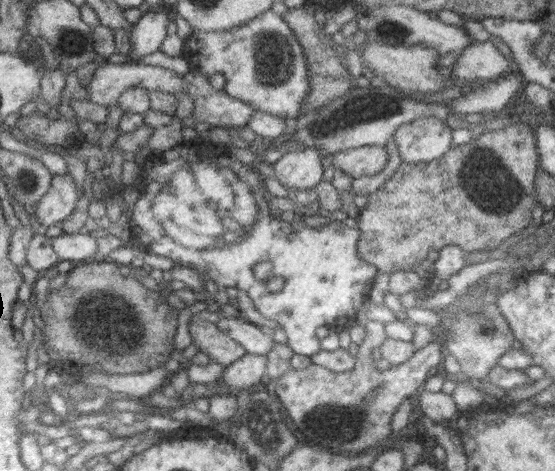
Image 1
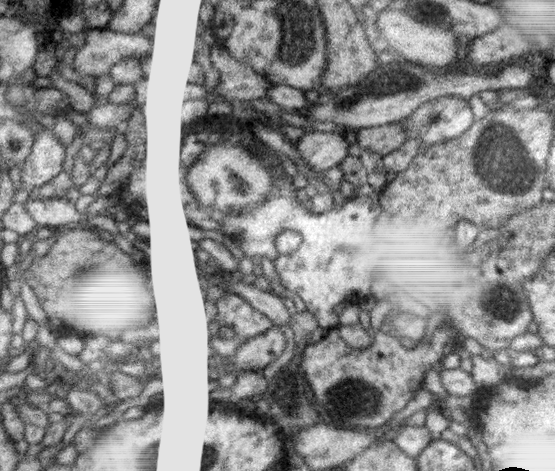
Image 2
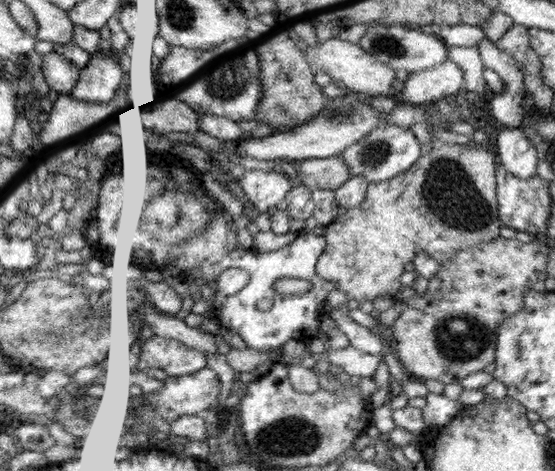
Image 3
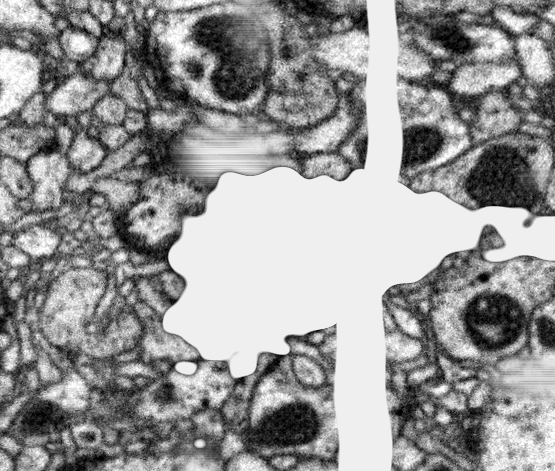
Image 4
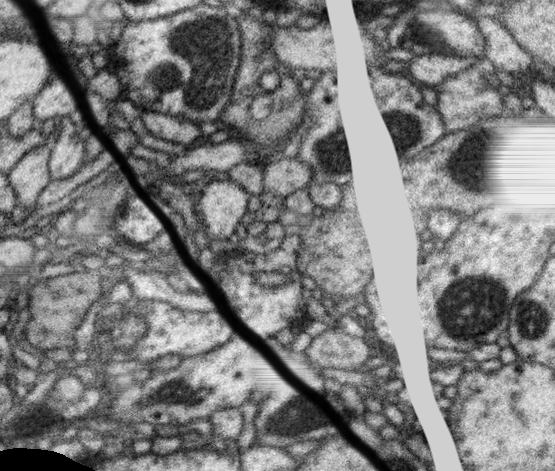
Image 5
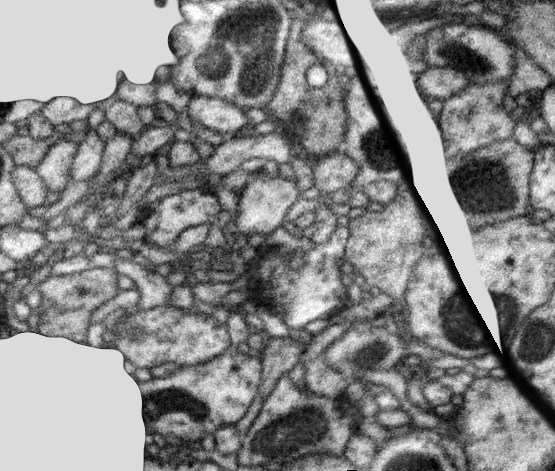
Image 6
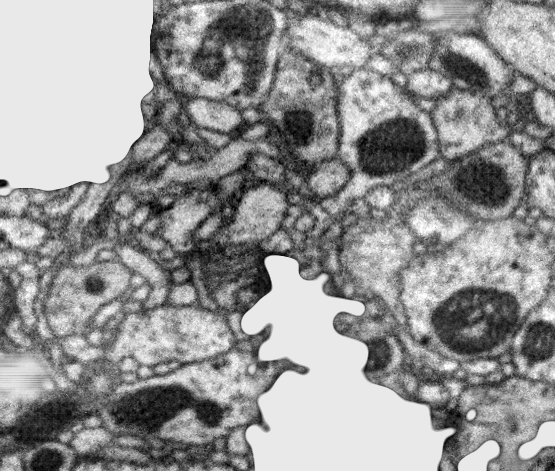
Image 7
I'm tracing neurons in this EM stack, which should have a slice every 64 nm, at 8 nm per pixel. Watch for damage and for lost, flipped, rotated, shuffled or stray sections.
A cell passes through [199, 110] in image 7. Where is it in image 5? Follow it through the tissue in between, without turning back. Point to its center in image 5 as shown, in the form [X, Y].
[183, 131]

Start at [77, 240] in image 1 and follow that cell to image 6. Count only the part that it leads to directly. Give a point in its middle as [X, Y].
[20, 245]

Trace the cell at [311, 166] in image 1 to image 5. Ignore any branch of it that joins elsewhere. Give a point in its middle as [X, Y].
[222, 205]

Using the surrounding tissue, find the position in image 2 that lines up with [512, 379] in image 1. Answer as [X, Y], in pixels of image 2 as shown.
[531, 358]

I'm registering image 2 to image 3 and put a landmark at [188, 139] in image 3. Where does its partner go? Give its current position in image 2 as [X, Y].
[247, 106]

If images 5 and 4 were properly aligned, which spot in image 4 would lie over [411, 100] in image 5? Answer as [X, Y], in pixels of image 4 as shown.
[441, 112]

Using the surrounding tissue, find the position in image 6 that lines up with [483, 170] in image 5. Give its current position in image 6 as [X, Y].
[477, 193]

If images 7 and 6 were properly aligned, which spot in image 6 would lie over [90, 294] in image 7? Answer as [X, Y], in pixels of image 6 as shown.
[77, 299]

